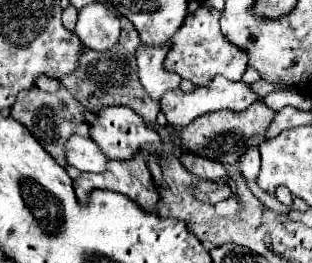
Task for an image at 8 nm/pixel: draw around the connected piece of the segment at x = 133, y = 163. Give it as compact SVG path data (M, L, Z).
M136 152L130 160L108 160L106 170L100 174L80 174L74 180L76 196L84 202L88 192L94 188L116 190L132 198L140 208L152 212L158 202L156 184L146 168L146 158Z

